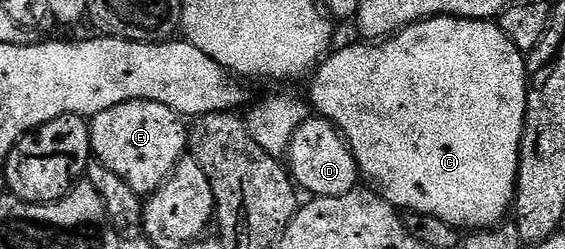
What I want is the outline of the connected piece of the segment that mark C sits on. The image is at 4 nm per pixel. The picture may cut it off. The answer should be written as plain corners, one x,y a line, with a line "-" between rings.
431,16
428,20
418,20
408,28
395,33
382,42
358,42
334,51
320,67
313,86
313,100
322,119
341,125
347,137
355,161
359,164
359,175
367,180
381,198
389,201
394,208
407,214
432,216
449,226
465,230
491,230
502,225
515,203
515,185
518,182
519,154
522,150
523,128
527,117
527,89
529,87
529,64
524,53
507,35
500,30
498,23
491,20
461,20
457,16

